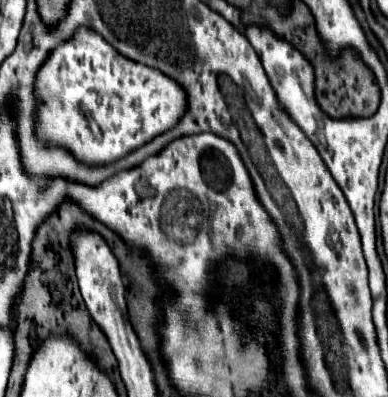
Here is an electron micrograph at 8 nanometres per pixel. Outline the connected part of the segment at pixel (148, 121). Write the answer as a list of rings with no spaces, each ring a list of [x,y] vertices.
[[[81,28],[73,40],[63,42],[59,50],[53,50],[53,54],[49,54],[47,62],[39,68],[35,96],[39,100],[37,138],[43,144],[65,146],[77,160],[91,166],[109,164],[137,150],[157,134],[173,128],[185,112],[185,98],[181,98],[181,88],[171,78],[163,76],[155,68],[137,64],[121,56],[99,34],[93,34],[87,28]]]

